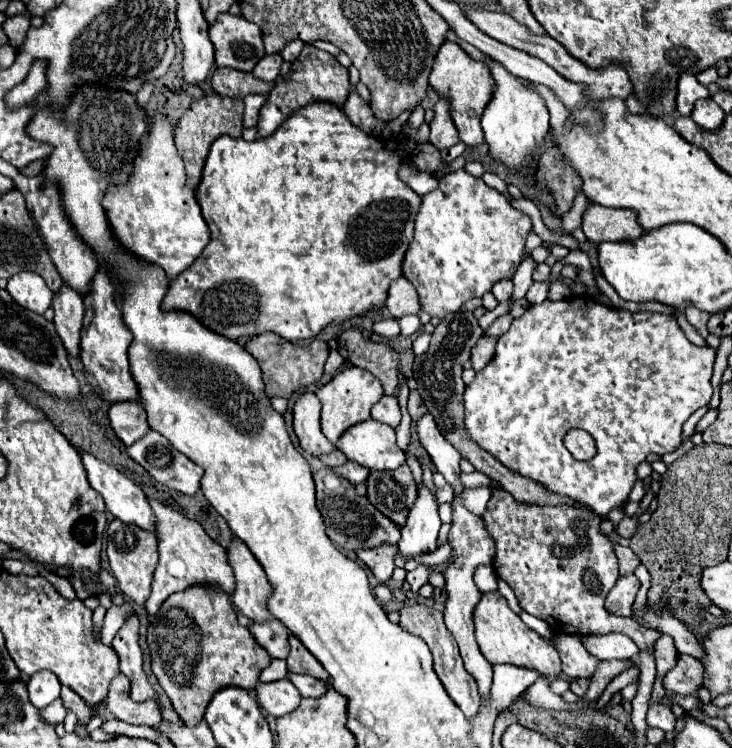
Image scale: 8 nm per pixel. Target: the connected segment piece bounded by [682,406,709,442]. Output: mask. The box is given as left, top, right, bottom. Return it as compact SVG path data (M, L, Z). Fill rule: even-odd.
M708 406L702 407L701 409L694 412L684 423L682 431L683 442L694 433L697 422L706 414L707 410L709 410Z

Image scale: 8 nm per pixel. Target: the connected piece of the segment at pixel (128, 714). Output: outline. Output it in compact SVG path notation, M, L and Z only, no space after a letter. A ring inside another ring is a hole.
M117 674L113 678L113 684L109 686L107 696L107 708L115 714L117 720L123 720L127 724L143 724L143 726L155 726L161 722L161 712L153 700L147 702L135 702L127 694L131 688L129 678L125 674Z

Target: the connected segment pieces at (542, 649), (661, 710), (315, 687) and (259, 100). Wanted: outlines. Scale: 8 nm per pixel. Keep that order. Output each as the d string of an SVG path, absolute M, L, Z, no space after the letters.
M483 592L477 608L473 610L475 624L475 640L481 654L491 664L521 664L527 668L539 670L541 676L553 680L561 674L561 660L553 646L549 646L537 632L527 628L521 618L507 606L507 600L499 592Z
M651 704L645 720L647 720L649 726L661 728L663 732L675 730L675 716L673 716L673 712L671 712L669 706L663 706L663 704Z
M287 674L289 680L297 686L301 696L305 698L319 698L327 690L327 682L311 678L311 676L301 676L301 674Z
M245 96L245 116L243 116L245 128L251 128L257 124L259 110L265 104L265 100L267 100L267 96Z

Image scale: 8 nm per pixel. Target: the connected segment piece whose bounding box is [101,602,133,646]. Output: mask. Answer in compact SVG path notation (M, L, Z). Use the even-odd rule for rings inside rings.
M125 602L123 606L111 606L111 608L107 610L105 622L103 622L103 628L101 628L101 634L103 634L101 642L105 642L105 644L111 646L111 640L115 638L117 630L119 630L119 628L123 626L123 622L125 622L127 612L131 612L131 610L133 610L133 608L131 608L129 602Z

